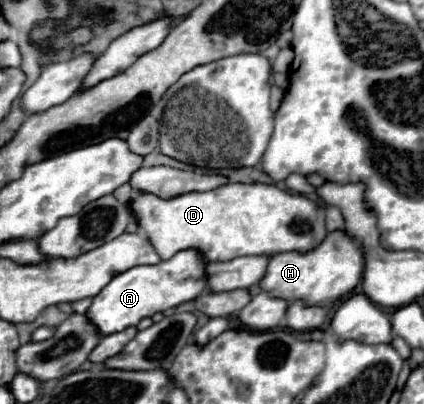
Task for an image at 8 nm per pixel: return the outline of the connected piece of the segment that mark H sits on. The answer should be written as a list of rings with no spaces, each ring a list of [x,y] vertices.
[[[331,231],[327,237],[309,251],[287,251],[277,253],[269,261],[265,279],[261,279],[261,289],[269,295],[283,297],[287,301],[303,299],[309,305],[327,305],[343,295],[349,295],[359,283],[363,273],[363,251],[355,237],[345,231]]]

